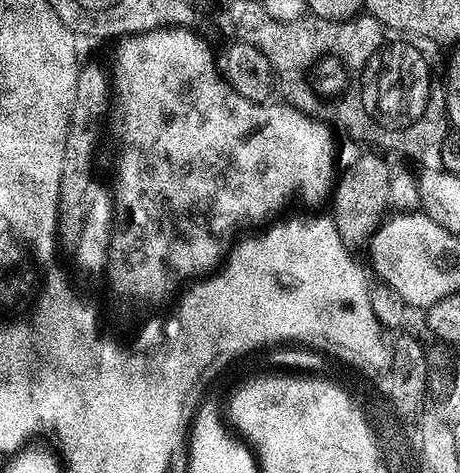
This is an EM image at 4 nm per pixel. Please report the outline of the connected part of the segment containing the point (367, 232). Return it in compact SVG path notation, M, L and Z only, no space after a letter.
M378 152L363 153L347 170L338 174L335 185L335 226L348 247L370 242L389 209L389 181L392 166Z

